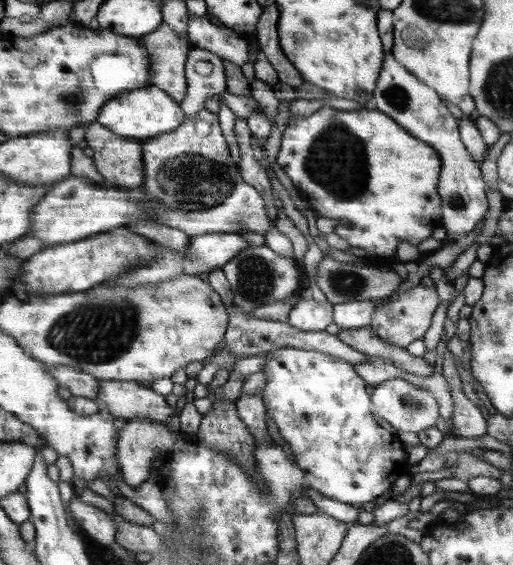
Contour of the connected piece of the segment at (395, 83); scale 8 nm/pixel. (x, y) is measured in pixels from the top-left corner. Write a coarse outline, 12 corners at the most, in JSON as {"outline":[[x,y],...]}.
{"outline":[[385,52],[371,106],[439,151],[455,244],[489,209],[482,170],[434,90]]}

